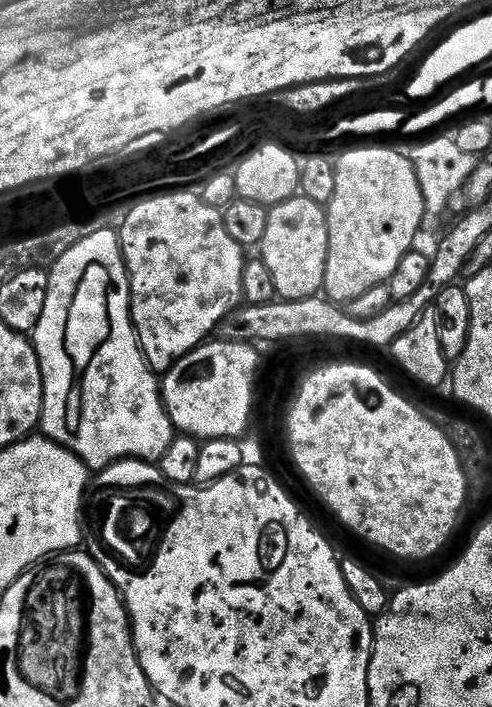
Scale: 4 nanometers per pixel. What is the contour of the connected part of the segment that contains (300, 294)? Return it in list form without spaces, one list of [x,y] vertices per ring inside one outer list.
[[[302,194],[275,205],[268,213],[266,234],[258,246],[259,259],[266,262],[274,278],[274,290],[282,300],[305,300],[321,295],[328,261],[328,213],[325,205]]]

